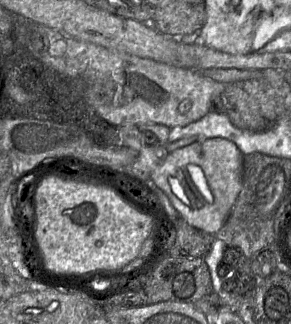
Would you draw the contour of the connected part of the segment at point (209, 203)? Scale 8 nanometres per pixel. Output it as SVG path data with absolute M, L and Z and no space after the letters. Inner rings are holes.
M223 138L198 140L170 152L151 174L151 182L161 189L182 218L191 226L211 235L223 227L243 186L244 154Z

